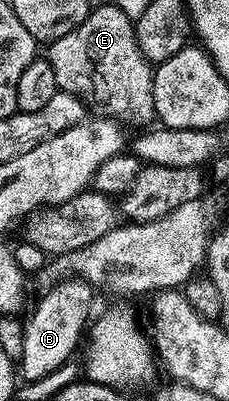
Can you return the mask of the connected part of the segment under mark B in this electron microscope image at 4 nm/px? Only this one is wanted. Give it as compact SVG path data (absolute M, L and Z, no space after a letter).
M78 276L60 279L59 284L49 291L39 302L30 320L24 321L25 334L22 358L19 361L19 374L24 381L37 381L68 363L71 354L78 349L85 327L93 311L95 289L87 280Z

